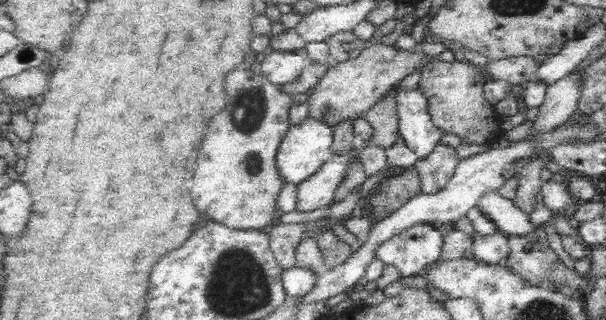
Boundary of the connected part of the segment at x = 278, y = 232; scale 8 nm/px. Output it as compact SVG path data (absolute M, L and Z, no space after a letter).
M276 224L274 228L270 228L270 248L272 248L272 254L274 254L274 260L284 268L292 268L296 266L296 246L302 238L302 232L300 232L300 226L302 224Z

